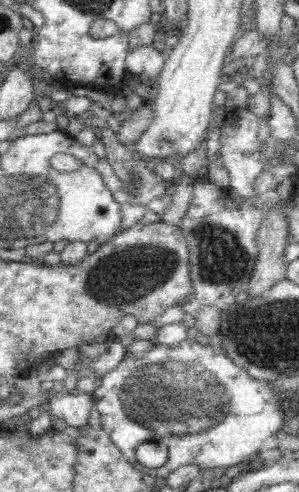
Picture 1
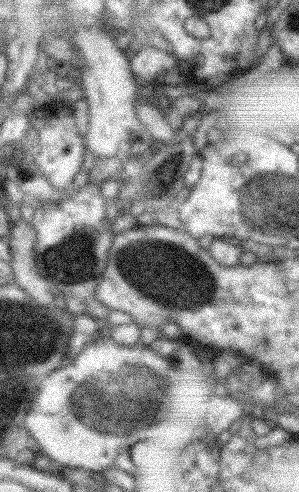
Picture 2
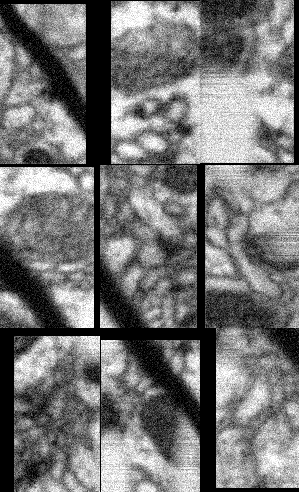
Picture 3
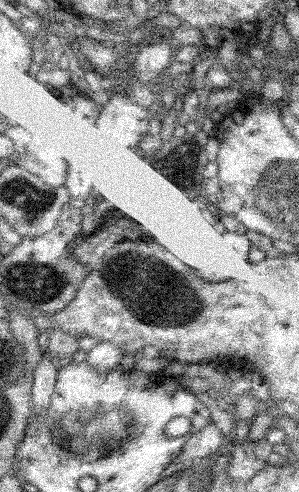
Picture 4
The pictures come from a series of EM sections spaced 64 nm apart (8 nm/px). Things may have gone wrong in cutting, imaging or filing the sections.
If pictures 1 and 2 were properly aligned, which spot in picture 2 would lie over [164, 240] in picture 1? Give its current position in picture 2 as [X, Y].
[134, 240]

